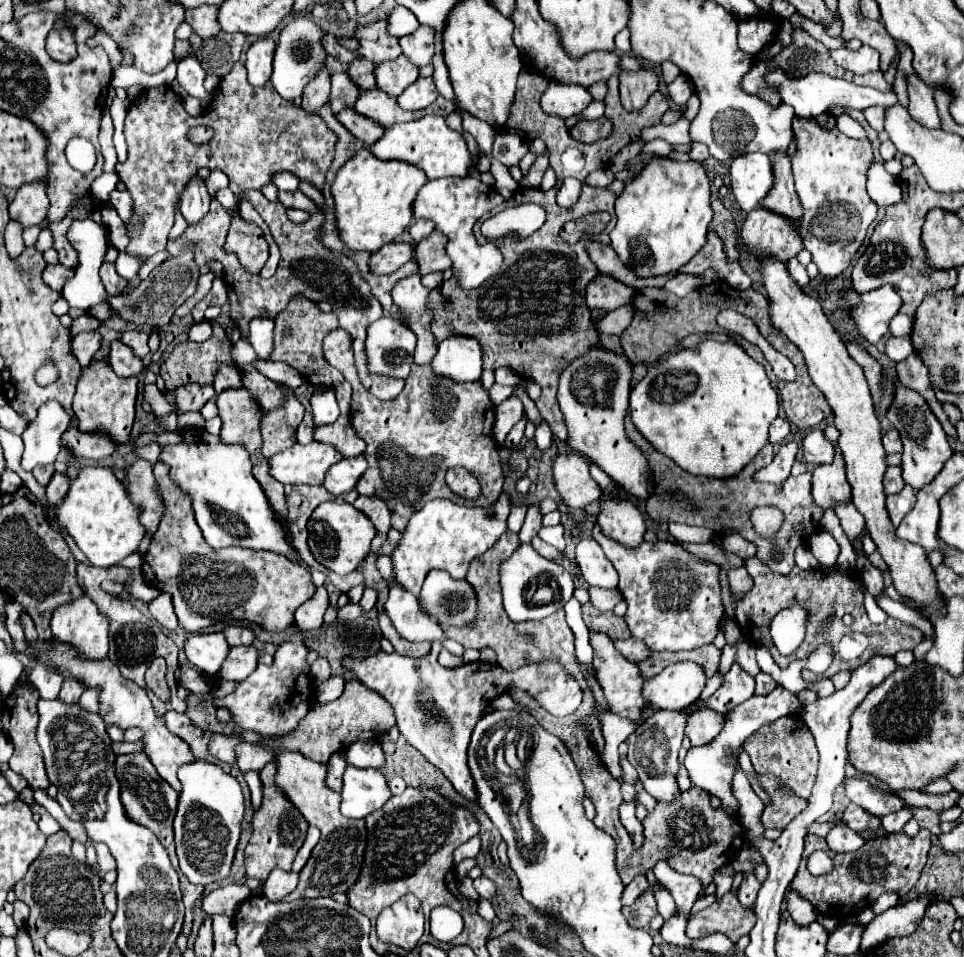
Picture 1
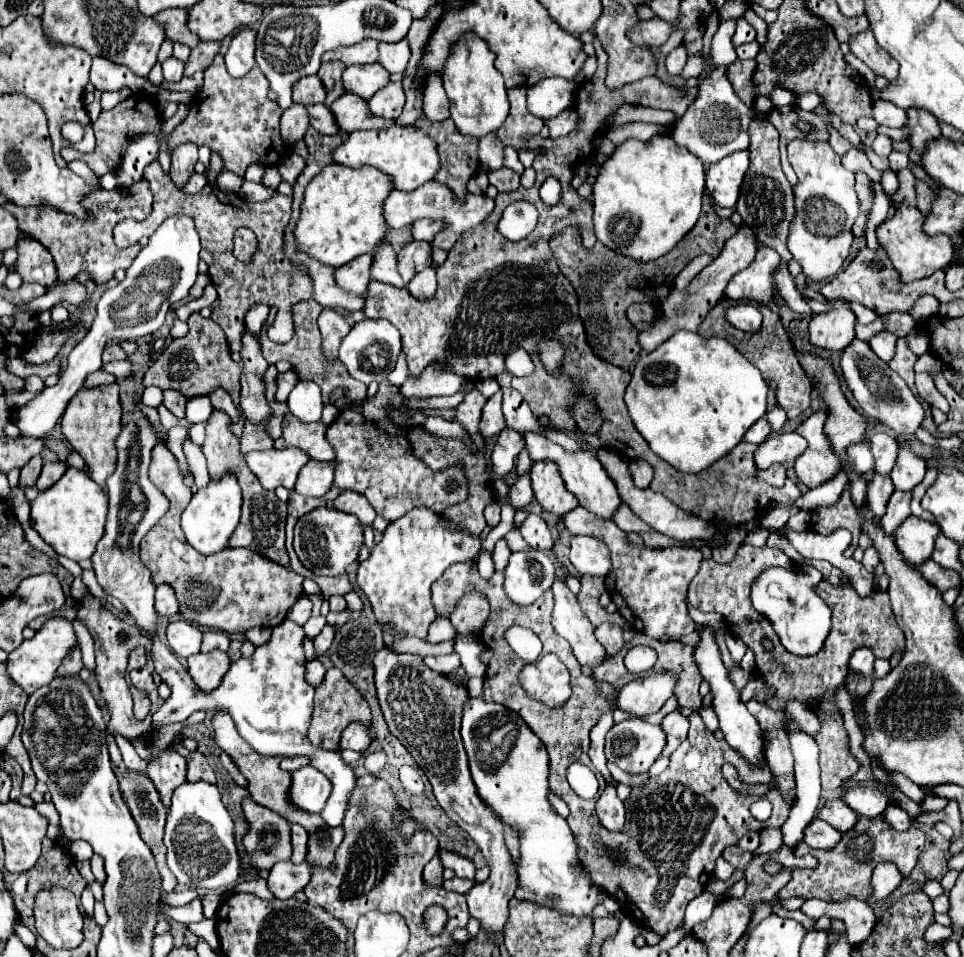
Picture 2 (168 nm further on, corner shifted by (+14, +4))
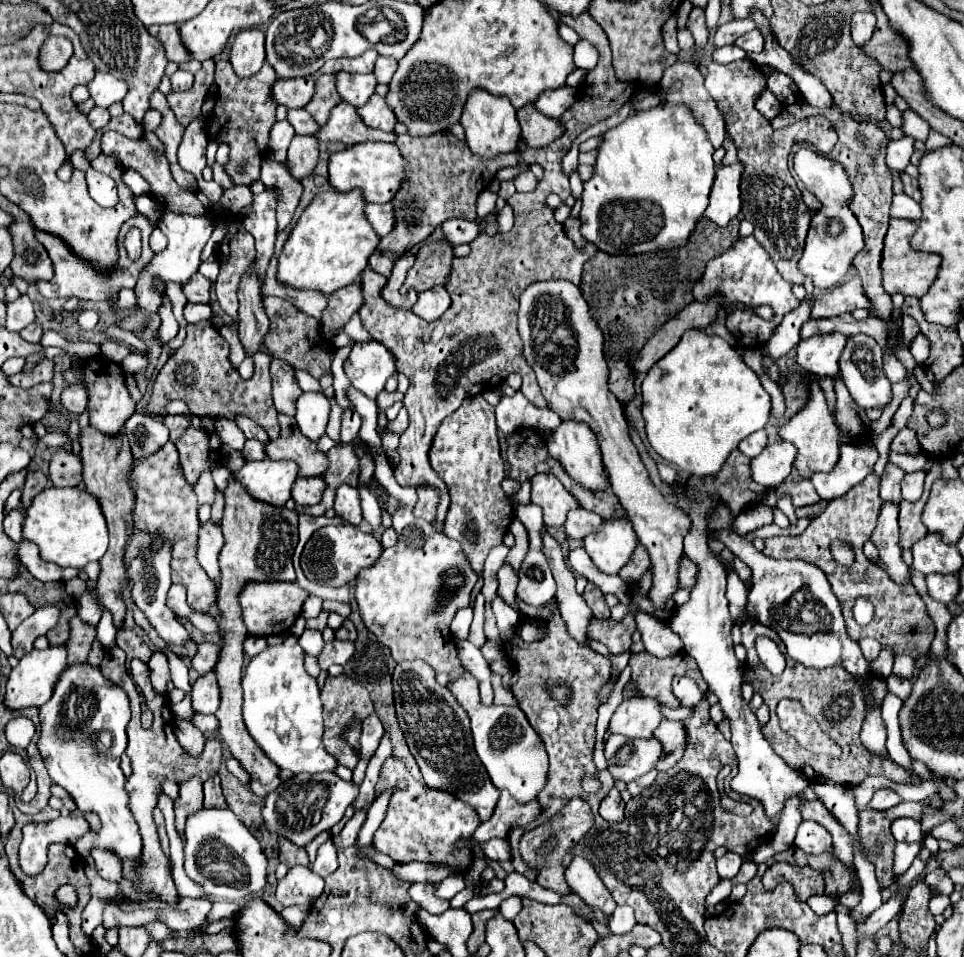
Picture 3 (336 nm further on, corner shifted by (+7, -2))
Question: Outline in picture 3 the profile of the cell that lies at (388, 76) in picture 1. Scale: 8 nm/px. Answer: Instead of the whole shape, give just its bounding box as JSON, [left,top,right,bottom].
[336,73,378,107]

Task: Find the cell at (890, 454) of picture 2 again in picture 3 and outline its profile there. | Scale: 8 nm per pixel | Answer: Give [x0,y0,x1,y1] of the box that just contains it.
[880,463,904,503]

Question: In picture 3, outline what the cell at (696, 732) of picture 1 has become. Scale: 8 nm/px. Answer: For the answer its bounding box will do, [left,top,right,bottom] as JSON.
[654,719,688,771]

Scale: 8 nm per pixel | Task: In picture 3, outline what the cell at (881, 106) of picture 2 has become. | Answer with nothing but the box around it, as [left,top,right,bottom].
[902,111,930,141]

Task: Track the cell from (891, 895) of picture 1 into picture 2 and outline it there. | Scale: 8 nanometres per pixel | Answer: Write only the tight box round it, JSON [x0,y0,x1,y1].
[867,862,903,903]

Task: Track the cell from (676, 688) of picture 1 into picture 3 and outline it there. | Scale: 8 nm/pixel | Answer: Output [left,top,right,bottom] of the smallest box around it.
[610,697,662,739]

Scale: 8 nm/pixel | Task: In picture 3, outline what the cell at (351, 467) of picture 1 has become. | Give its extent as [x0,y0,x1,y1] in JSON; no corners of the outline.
[292,477,326,507]

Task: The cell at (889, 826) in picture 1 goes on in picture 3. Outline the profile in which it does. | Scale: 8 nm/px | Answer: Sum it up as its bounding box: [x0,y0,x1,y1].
[892,819,922,843]

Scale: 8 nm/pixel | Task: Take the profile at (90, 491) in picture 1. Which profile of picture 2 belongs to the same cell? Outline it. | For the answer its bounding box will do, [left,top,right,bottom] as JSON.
[31,467,105,561]

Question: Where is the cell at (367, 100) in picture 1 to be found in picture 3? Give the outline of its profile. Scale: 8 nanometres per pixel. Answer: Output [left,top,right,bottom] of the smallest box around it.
[316,101,394,145]

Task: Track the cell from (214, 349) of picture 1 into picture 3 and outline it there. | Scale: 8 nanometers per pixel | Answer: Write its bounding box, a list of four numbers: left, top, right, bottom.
[146,321,280,441]

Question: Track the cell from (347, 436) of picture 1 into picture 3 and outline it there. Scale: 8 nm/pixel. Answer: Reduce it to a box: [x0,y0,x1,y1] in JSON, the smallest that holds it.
[268,415,328,477]

